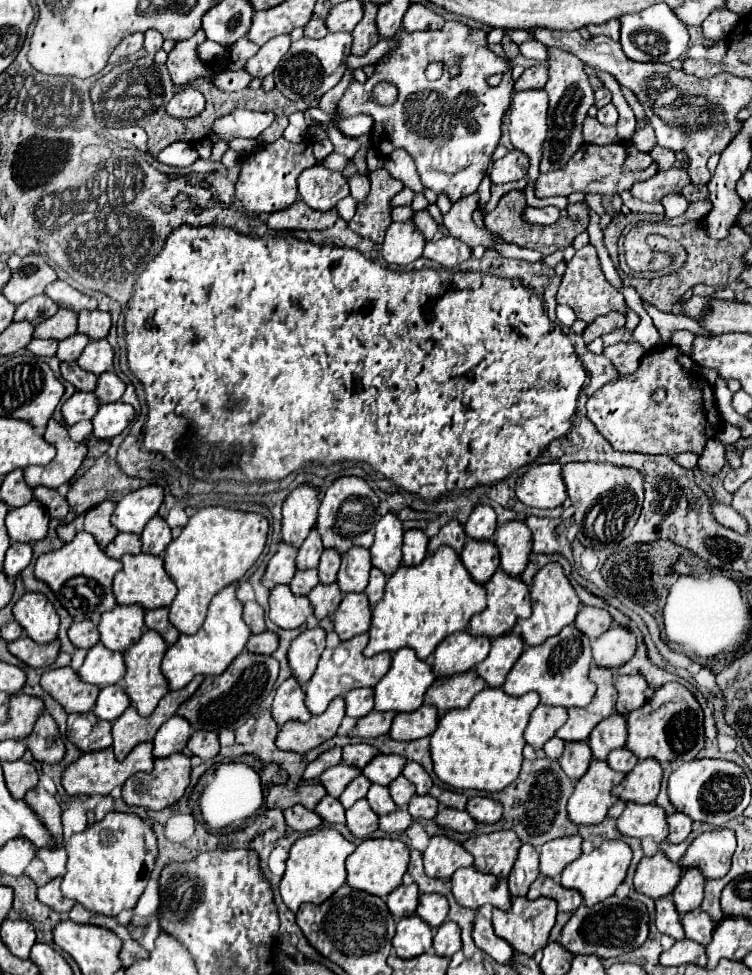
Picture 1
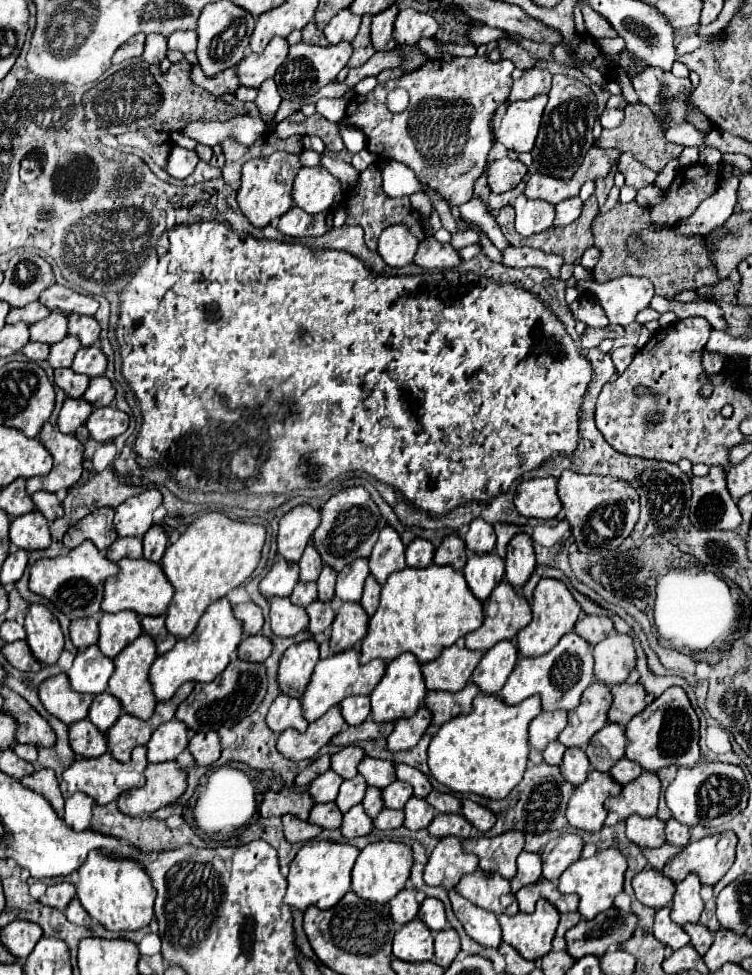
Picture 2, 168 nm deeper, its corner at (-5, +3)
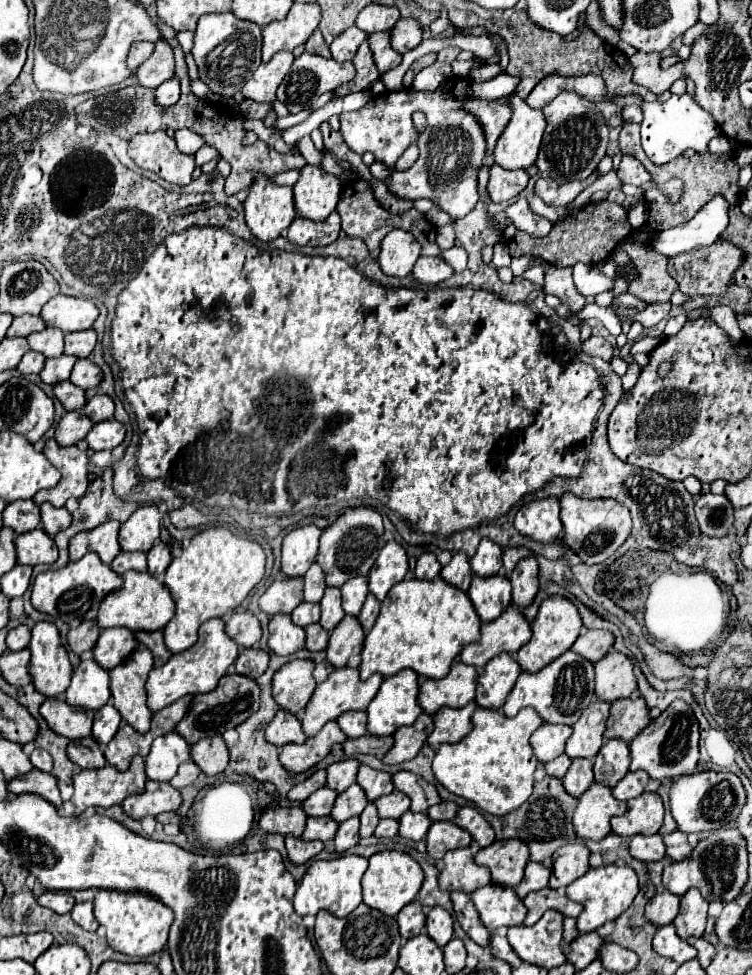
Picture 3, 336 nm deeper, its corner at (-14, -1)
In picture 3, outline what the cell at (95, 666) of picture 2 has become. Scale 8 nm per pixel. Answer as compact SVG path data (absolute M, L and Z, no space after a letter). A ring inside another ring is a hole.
M94 659L82 661L72 675L72 683L64 693L66 701L76 707L100 709L110 699L110 671L100 669Z

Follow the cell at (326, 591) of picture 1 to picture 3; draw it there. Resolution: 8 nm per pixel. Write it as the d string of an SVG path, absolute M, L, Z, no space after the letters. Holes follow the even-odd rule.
M318 623L306 627L306 647L310 651L326 649L328 647L328 637L330 637L330 631L322 629L322 625L318 625Z

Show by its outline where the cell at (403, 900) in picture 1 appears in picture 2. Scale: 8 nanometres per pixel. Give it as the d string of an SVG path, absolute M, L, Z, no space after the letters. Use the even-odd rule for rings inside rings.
M403 889L389 901L391 915L393 915L395 923L405 925L405 923L409 923L409 921L413 921L417 917L419 903L415 899L415 893L417 893L415 889Z

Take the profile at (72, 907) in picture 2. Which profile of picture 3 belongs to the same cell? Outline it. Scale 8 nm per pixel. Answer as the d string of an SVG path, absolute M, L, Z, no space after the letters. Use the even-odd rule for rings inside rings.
M90 901L76 903L70 915L72 915L72 919L74 919L82 929L86 929L86 931L96 931L96 929L98 929L98 921L94 919L92 903L90 903Z

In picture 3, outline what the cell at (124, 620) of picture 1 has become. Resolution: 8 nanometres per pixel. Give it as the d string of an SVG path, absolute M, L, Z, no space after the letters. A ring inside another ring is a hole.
M104 629L94 647L94 659L104 669L114 669L136 647L138 647L138 639L134 637L134 633L130 633L130 629Z

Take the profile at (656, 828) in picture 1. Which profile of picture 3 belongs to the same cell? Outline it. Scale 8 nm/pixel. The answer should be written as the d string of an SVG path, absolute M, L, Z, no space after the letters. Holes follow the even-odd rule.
M660 833L654 835L634 835L630 841L630 855L648 863L648 861L660 861L666 855L666 845L662 841Z

